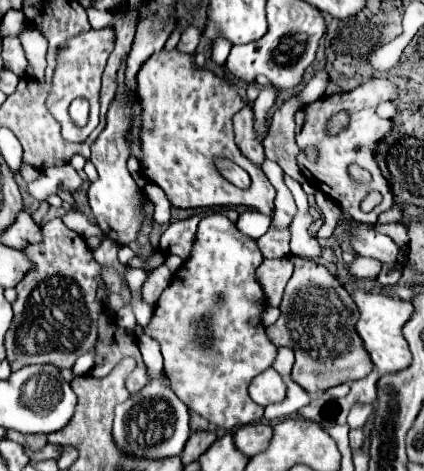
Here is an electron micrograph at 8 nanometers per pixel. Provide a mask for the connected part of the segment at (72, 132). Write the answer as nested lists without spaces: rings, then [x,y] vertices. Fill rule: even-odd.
[[[112,28],[102,30],[90,30],[82,32],[80,36],[74,36],[68,40],[66,48],[58,54],[58,66],[54,70],[52,80],[52,92],[48,96],[48,110],[50,114],[60,122],[62,136],[70,142],[84,142],[88,134],[98,126],[98,92],[100,92],[100,78],[106,68],[106,60],[116,44],[116,32]],[[74,98],[86,98],[90,102],[90,122],[86,128],[76,128],[68,116],[68,106]]]

